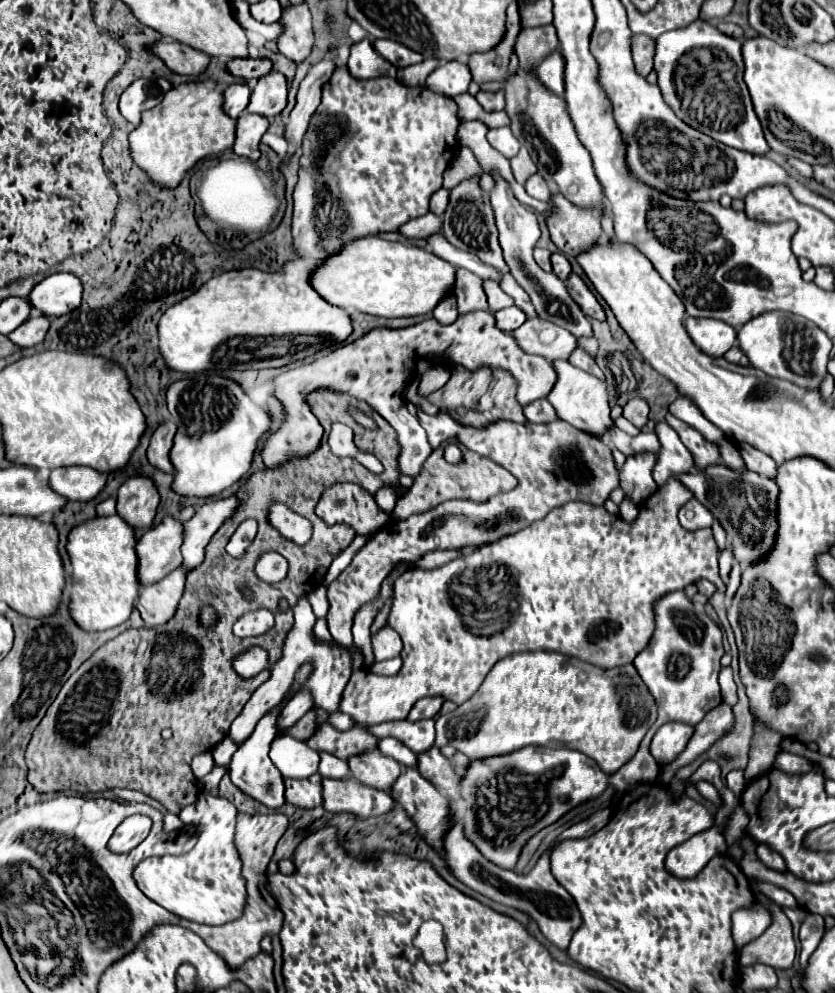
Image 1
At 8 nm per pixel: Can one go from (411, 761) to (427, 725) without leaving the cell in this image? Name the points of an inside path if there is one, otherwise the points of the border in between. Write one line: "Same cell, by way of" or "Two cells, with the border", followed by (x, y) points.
Two cells, with the border (379, 740), (387, 737), (397, 738), (417, 755)

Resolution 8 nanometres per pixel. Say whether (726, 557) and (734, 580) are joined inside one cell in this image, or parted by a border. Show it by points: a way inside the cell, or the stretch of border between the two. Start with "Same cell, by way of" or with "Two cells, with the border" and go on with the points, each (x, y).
Two cells, with the border (726, 583), (728, 582), (729, 574), (731, 571)

